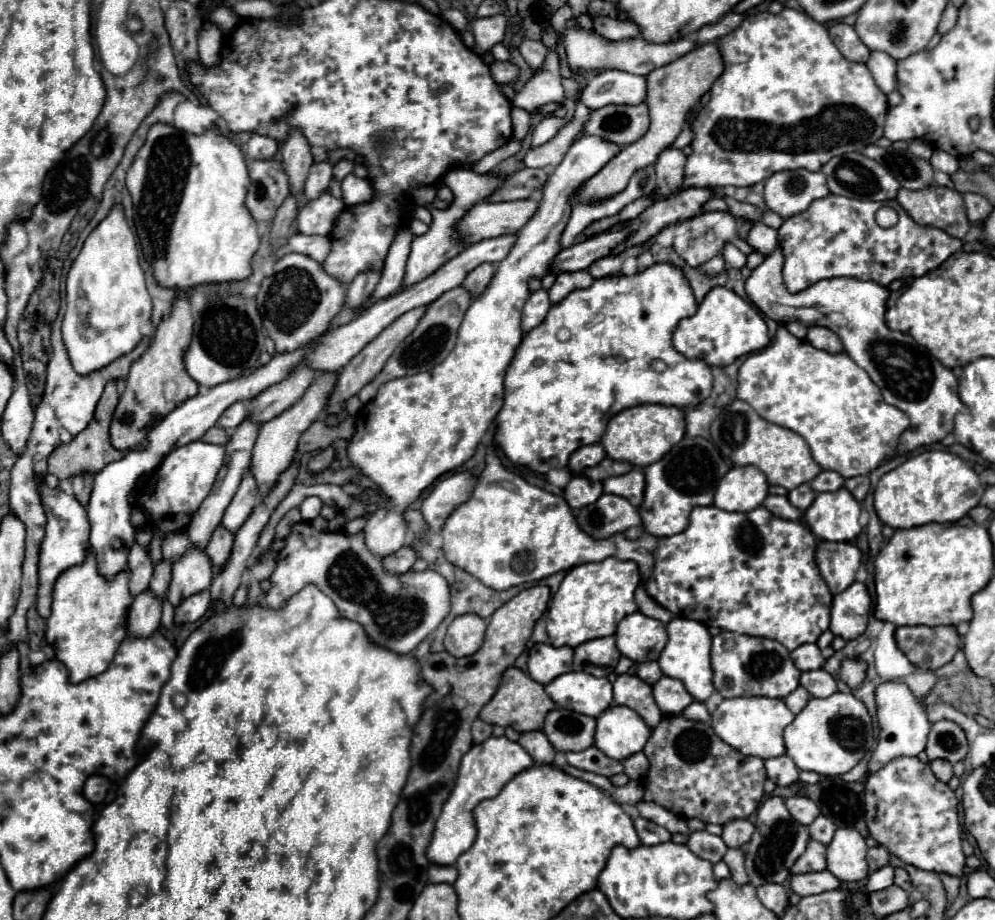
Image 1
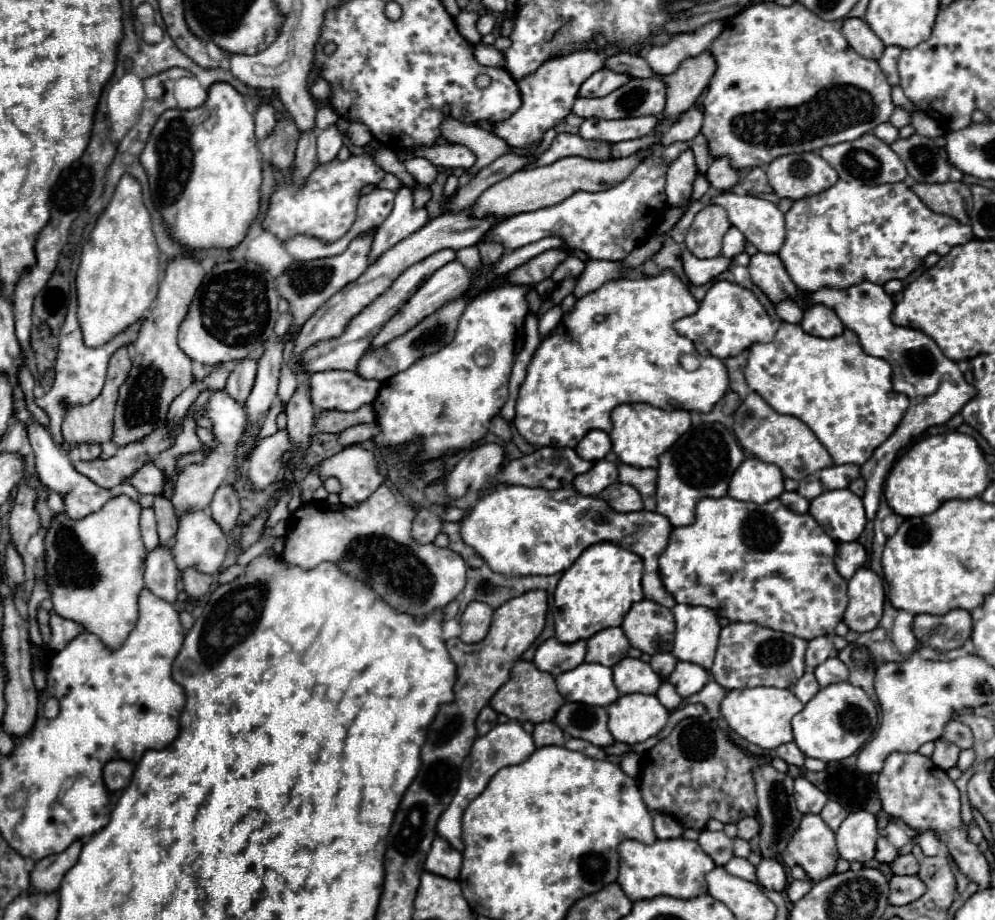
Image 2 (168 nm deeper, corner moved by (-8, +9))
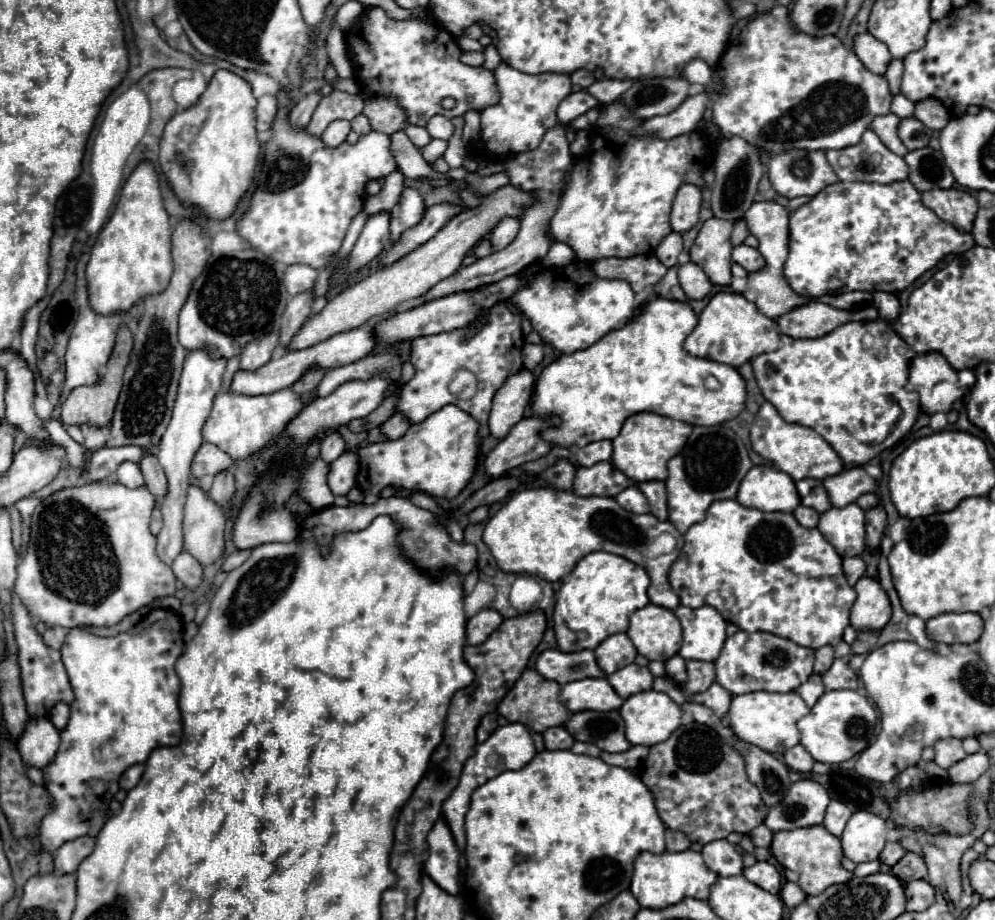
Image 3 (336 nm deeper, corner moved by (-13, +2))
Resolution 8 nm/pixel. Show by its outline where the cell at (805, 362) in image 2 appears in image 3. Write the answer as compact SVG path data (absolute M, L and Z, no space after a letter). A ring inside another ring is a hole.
M882 320L846 322L826 336L812 340L798 340L782 334L780 348L752 358L752 368L762 396L776 406L786 422L816 430L846 464L862 466L905 438L920 414L918 392L906 390L908 364L914 356L916 352L894 332L892 324Z

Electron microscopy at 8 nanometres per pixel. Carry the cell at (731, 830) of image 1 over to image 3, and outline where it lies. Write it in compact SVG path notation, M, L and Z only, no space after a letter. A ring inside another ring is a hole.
M760 824L758 828L754 828L754 832L750 832L752 836L752 842L756 846L764 846L764 848L770 848L772 844L772 838L774 838L774 832L770 828L766 828L766 824Z

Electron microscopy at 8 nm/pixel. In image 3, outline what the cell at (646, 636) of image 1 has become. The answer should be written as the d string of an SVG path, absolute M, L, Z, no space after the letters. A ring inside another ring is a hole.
M648 604L636 610L630 618L630 628L626 632L634 642L638 654L648 660L666 662L670 656L678 654L682 644L682 626L672 610Z

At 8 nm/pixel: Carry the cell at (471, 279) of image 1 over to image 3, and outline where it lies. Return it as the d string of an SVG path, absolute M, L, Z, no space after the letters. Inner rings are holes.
M512 216L502 218L490 232L490 240L494 244L494 250L506 248L506 244L510 244L516 238L518 230L520 230L520 220L518 218L512 218Z

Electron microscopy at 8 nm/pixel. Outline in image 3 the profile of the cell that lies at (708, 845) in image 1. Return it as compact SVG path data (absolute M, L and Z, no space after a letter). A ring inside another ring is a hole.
M714 840L706 844L702 858L710 870L718 872L718 876L734 876L742 872L742 856L728 840Z

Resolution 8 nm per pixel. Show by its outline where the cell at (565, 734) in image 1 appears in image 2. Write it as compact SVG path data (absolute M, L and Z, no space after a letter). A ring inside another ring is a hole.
M565 703L557 711L553 721L569 737L585 739L597 747L607 747L613 743L613 737L607 729L607 709L605 707Z

